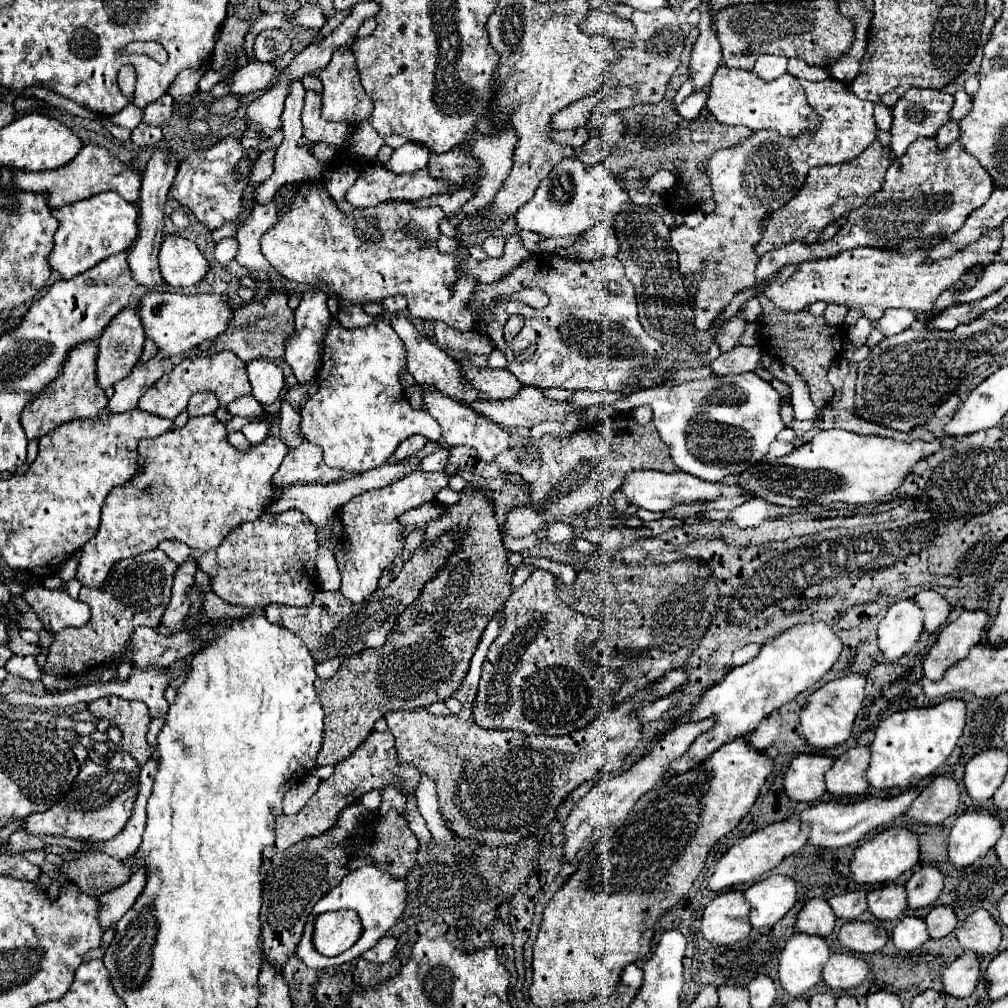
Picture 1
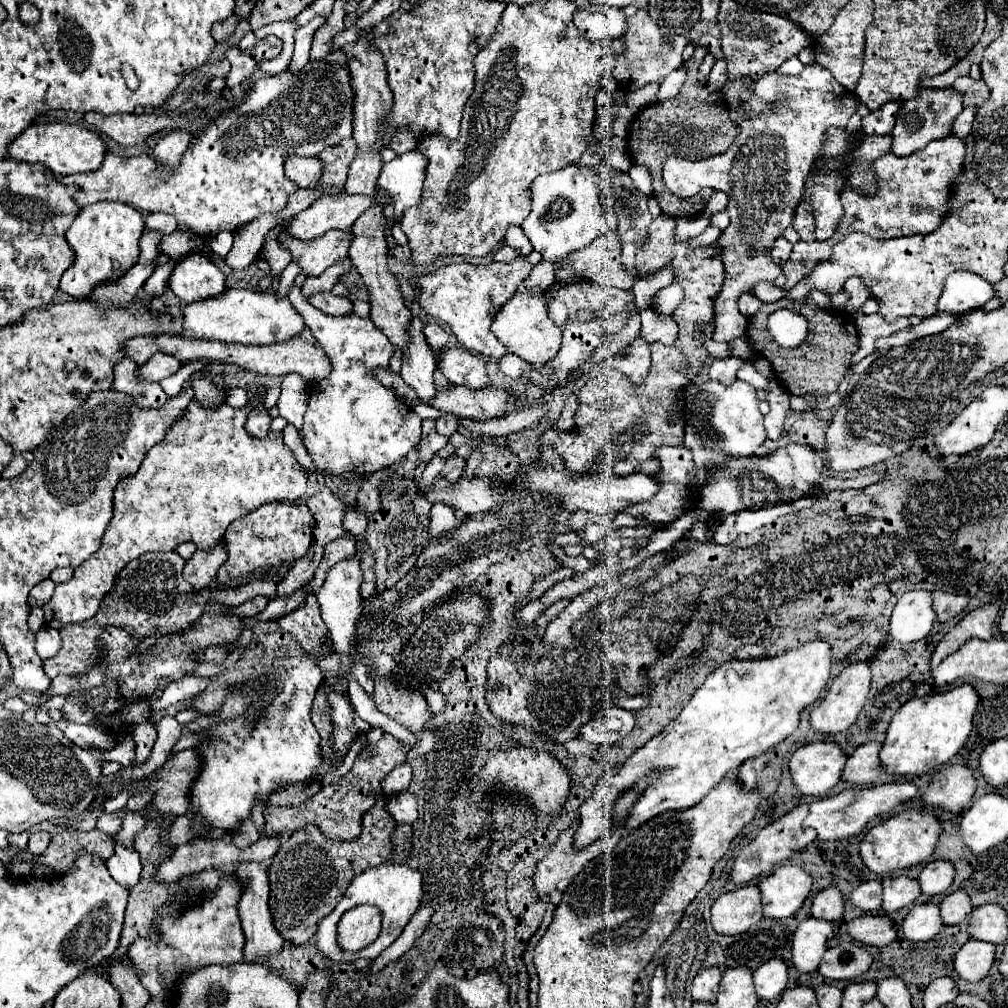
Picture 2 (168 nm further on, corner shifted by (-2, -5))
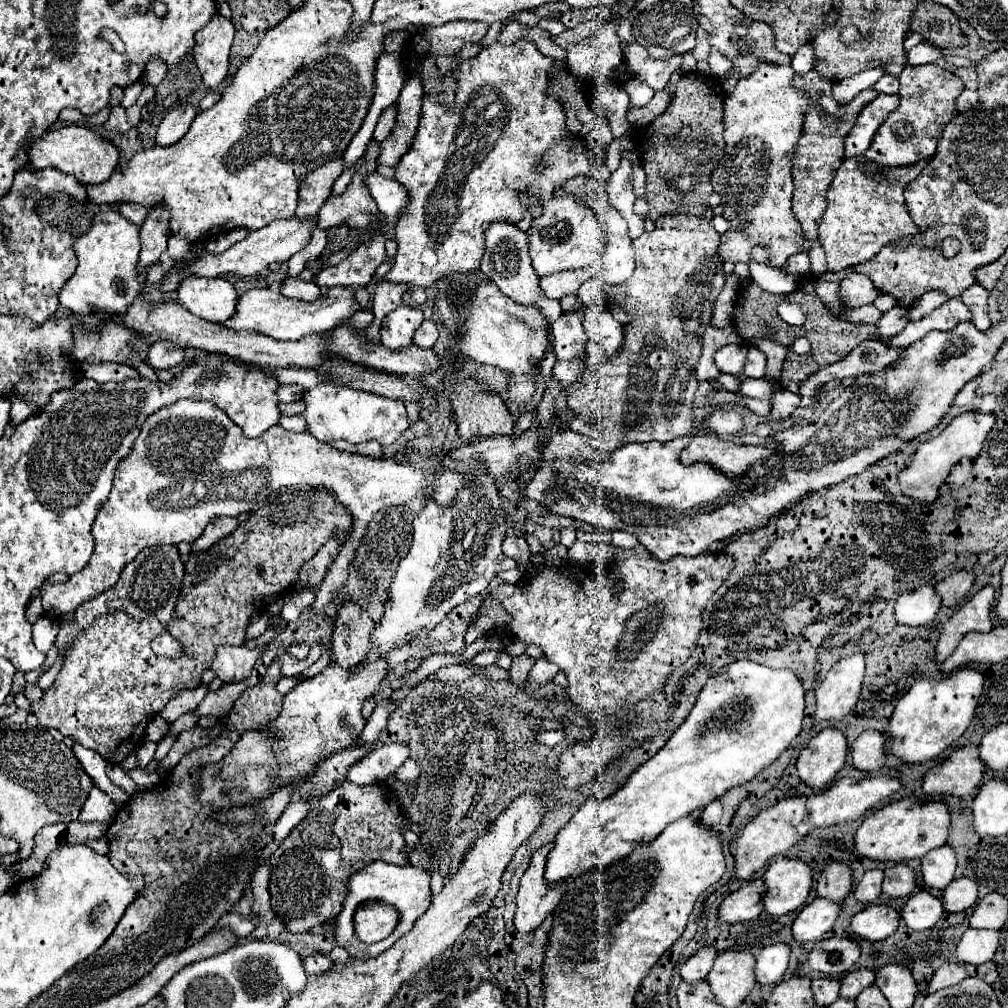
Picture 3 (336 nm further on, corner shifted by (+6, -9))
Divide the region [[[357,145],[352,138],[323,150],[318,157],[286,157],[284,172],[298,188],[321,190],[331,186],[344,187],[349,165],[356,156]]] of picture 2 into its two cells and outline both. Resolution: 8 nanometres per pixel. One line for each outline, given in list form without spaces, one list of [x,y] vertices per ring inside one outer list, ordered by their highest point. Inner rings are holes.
[[[353,137],[343,139],[340,144],[323,150],[323,153],[318,157],[324,164],[324,174],[320,184],[314,186],[314,190],[321,190],[331,186],[344,187],[349,165],[356,156],[356,150],[357,145]]]
[[[290,155],[286,157],[284,172],[298,188],[314,189],[322,181],[324,164],[319,157],[299,157]]]

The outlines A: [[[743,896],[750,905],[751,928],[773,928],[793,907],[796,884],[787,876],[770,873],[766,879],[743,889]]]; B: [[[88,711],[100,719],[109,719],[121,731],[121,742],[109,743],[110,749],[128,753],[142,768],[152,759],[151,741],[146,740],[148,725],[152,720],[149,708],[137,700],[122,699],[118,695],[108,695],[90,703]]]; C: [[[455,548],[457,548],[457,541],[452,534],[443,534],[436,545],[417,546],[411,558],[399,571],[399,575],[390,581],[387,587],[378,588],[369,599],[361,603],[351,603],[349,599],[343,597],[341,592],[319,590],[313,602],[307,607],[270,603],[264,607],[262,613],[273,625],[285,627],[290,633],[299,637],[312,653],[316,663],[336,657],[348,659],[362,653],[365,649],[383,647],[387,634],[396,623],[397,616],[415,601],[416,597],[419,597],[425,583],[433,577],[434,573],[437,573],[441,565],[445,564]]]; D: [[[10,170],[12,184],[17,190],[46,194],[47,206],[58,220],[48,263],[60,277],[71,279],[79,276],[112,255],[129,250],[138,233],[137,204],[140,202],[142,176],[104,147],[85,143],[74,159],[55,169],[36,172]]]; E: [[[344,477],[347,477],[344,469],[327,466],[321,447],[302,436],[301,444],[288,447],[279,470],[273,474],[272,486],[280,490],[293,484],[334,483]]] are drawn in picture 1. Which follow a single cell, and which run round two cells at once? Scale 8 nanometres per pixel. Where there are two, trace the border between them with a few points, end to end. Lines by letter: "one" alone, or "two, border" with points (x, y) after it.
A: one
B: one
C: one
D: two, border (136, 205), (117, 192), (106, 190), (52, 210)
E: one

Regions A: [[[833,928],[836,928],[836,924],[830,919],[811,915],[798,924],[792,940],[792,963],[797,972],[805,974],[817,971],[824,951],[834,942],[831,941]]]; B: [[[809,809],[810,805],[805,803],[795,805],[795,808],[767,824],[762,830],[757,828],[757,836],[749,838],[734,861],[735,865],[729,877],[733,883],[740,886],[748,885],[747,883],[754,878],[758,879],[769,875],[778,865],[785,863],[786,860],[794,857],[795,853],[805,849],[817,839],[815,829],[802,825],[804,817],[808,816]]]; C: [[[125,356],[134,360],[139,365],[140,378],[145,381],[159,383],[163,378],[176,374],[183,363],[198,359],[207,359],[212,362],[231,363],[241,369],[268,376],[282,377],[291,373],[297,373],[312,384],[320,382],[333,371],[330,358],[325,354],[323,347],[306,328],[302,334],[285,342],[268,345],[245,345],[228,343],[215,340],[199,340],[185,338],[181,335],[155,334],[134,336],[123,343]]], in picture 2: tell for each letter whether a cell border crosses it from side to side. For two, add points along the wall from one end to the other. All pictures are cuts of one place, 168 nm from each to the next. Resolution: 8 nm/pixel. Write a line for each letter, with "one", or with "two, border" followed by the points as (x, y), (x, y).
A: one
B: one
C: two, border (184, 362), (173, 353), (158, 351), (139, 366)

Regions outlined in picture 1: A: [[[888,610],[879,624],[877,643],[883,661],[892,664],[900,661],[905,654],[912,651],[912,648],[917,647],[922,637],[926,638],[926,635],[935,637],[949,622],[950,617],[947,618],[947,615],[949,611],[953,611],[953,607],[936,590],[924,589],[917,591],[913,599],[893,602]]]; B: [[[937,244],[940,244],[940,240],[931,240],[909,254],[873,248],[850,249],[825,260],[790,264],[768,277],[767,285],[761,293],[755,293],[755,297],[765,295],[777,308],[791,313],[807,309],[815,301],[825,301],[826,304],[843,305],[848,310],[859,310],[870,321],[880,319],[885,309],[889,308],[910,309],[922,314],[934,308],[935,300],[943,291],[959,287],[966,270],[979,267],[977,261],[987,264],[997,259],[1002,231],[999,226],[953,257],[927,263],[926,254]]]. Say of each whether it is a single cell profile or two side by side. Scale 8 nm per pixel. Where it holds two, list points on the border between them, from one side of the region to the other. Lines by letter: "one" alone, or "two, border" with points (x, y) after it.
A: two, border (913, 599), (921, 612), (921, 633), (923, 636)
B: one

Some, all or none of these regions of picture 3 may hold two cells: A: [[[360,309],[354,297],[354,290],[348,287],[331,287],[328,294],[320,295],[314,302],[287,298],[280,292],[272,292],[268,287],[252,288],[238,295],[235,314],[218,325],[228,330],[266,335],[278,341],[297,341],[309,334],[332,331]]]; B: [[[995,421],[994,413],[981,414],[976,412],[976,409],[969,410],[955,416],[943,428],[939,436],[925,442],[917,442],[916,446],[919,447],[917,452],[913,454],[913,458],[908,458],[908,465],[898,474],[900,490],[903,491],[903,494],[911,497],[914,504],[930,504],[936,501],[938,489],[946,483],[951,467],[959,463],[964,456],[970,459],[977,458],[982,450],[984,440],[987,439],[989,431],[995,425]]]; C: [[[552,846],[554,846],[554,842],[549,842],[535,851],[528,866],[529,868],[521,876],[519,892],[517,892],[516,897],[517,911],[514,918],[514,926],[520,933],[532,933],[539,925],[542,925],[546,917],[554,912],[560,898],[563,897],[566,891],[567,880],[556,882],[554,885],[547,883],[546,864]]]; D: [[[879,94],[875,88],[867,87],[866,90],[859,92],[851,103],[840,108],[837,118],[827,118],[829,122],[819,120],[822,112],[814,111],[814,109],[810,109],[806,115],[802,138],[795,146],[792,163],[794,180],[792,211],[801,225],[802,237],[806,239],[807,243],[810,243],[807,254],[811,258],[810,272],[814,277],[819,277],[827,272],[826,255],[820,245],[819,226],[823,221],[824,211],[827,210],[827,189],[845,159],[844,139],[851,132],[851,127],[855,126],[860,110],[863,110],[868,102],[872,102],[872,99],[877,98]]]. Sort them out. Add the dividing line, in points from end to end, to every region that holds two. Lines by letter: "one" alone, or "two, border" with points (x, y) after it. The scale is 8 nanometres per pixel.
A: one
B: one
C: one
D: one

